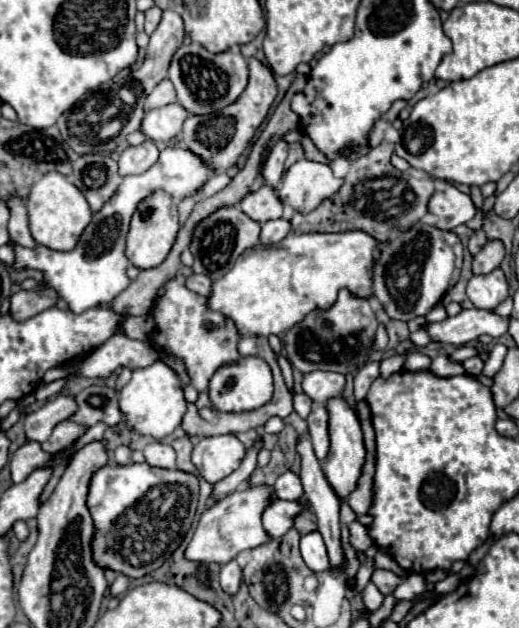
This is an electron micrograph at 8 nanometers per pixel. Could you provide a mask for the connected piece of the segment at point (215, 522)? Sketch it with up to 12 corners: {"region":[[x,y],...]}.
{"region":[[273,487],[215,501],[201,515],[185,557],[229,563],[269,543],[263,511]]}

